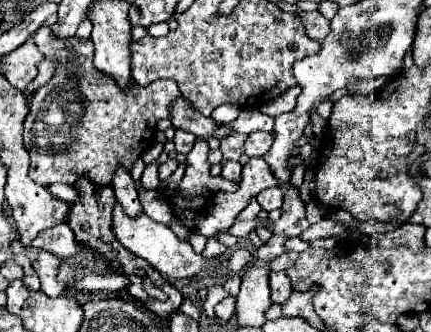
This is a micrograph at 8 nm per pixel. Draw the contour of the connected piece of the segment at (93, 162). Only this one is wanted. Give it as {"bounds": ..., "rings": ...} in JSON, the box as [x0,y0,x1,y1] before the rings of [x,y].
{"bounds":[23,28,179,186],"rings":[[[39,28],[33,34],[33,40],[45,56],[57,58],[61,64],[51,82],[33,94],[29,114],[25,118],[23,144],[31,154],[29,176],[43,186],[49,186],[53,182],[75,184],[75,180],[79,180],[81,176],[87,176],[97,186],[107,186],[119,164],[131,170],[135,158],[149,144],[155,142],[155,124],[163,118],[169,118],[169,104],[179,96],[179,86],[173,80],[163,80],[163,82],[157,80],[145,88],[137,86],[135,82],[131,82],[127,88],[119,88],[119,84],[111,76],[99,72],[93,66],[91,40],[87,42],[81,42],[77,38],[61,40],[51,34],[51,28]]]}

